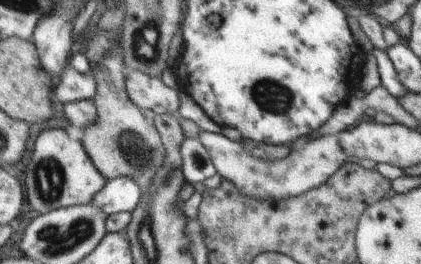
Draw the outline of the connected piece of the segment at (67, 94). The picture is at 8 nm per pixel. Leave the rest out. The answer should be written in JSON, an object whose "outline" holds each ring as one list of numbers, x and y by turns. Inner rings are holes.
{"outline":[[67,65,54,88,53,100,60,105,77,103,82,100,92,100,95,96,95,79,91,73,81,74]]}

